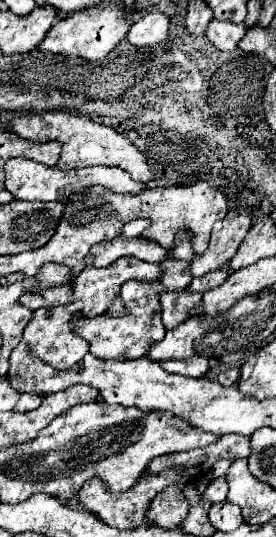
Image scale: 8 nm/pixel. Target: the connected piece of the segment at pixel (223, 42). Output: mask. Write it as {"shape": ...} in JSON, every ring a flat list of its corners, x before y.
{"shape":[[211,20,211,24,207,26,205,36,209,38,209,42,223,52,233,52,237,50,239,40,245,36,247,28,245,24,231,24,231,22,219,22,219,20]]}

